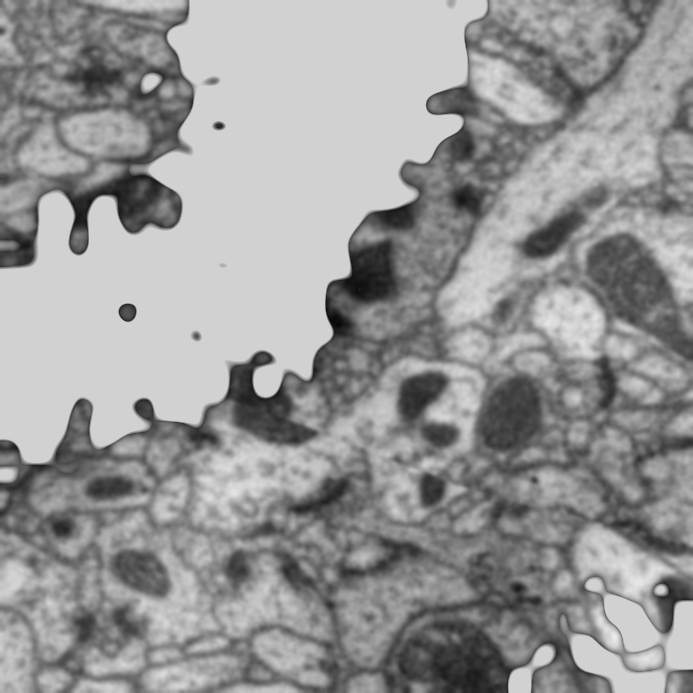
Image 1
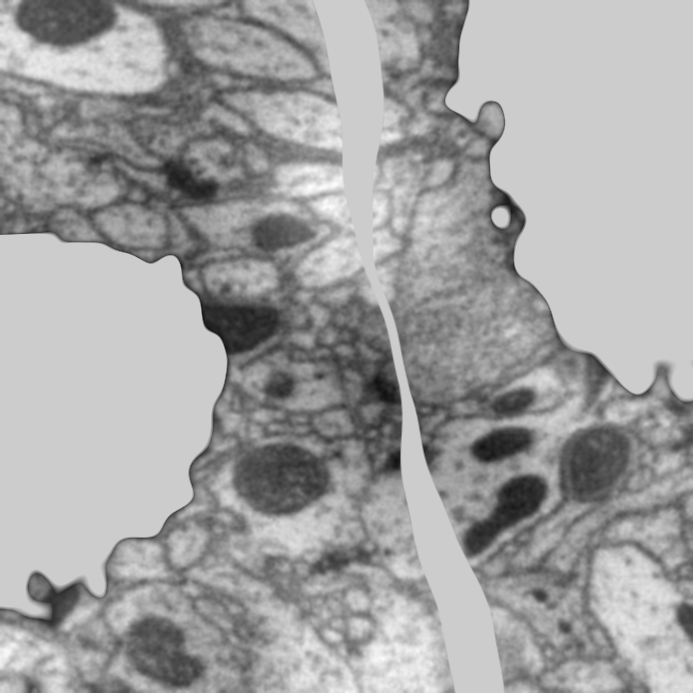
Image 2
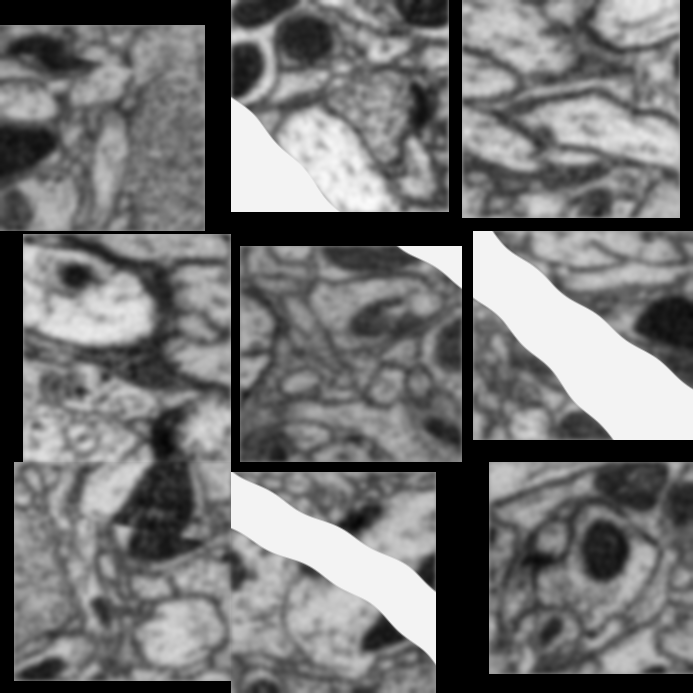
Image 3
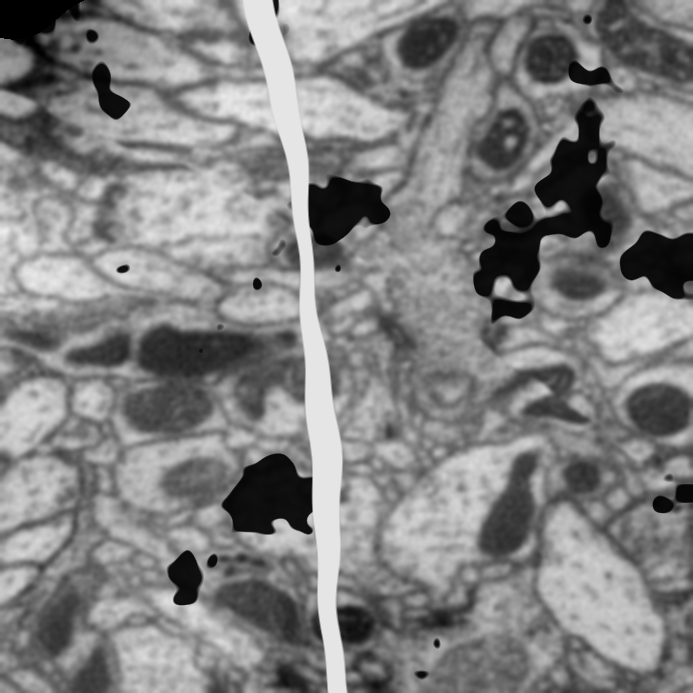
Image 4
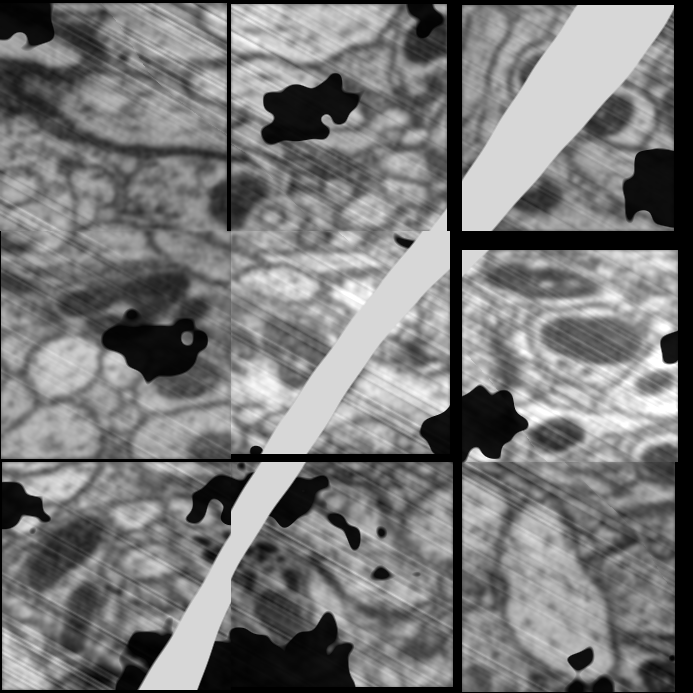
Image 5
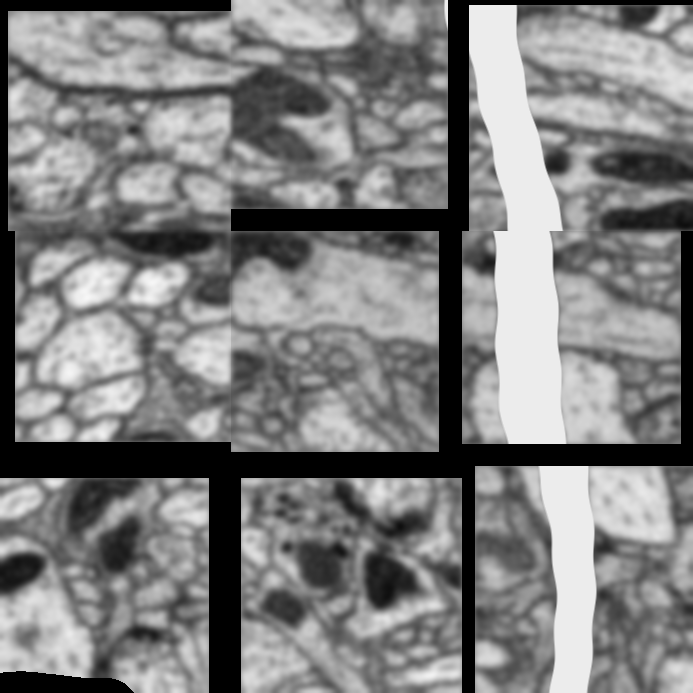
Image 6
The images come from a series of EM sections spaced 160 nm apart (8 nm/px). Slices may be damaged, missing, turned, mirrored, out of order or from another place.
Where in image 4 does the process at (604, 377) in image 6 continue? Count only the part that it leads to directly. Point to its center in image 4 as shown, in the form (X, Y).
(596, 593)

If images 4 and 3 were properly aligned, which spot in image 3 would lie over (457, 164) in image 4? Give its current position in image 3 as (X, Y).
(505, 659)

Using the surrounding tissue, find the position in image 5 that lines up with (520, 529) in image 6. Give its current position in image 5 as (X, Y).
(495, 639)

